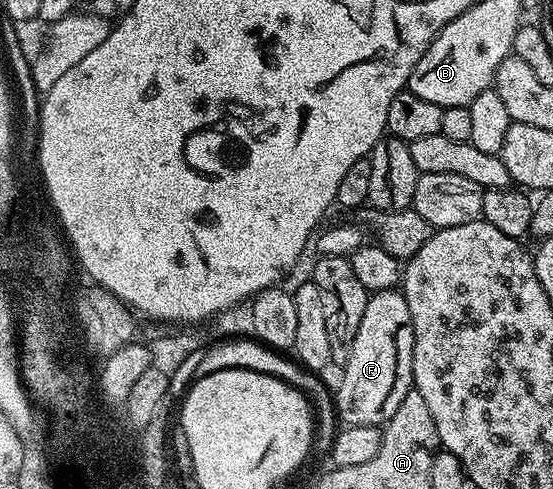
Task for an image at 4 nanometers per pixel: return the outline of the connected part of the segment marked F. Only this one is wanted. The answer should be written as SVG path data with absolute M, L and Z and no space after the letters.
M398 288L386 289L380 293L372 293L365 303L365 315L361 315L361 327L357 327L357 339L353 339L353 347L349 351L349 359L341 367L343 378L339 381L339 390L334 390L335 411L338 420L344 426L374 425L382 427L401 407L401 399L412 389L413 382L413 319L409 315L409 303L405 303L402 292Z

